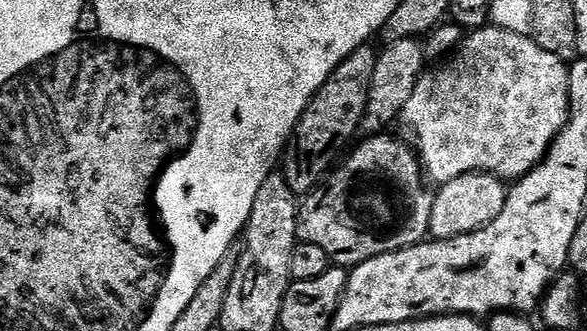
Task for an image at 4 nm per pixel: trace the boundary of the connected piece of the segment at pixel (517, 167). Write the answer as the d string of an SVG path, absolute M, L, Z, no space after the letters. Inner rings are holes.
M496 26L478 28L470 31L462 39L448 62L438 63L436 66L422 72L419 82L415 86L415 91L412 92L411 98L407 101L403 113L403 124L404 120L406 126L413 131L414 138L417 139L415 151L421 161L424 175L428 179L430 176L435 182L434 185L447 184L461 175L467 175L469 172L489 173L501 181L516 182L540 164L542 158L549 153L553 139L561 133L563 126L569 121L569 68L566 61L560 60L559 57L553 54L547 54L547 50L543 50L543 46L539 46L533 41L532 35L520 36Z

